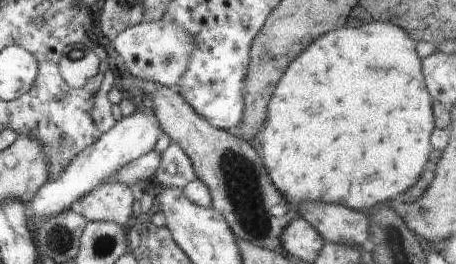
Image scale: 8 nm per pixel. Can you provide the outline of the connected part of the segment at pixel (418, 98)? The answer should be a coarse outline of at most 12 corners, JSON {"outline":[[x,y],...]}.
{"outline":[[390,22],[316,38],[257,136],[273,186],[370,213],[436,126]]}

